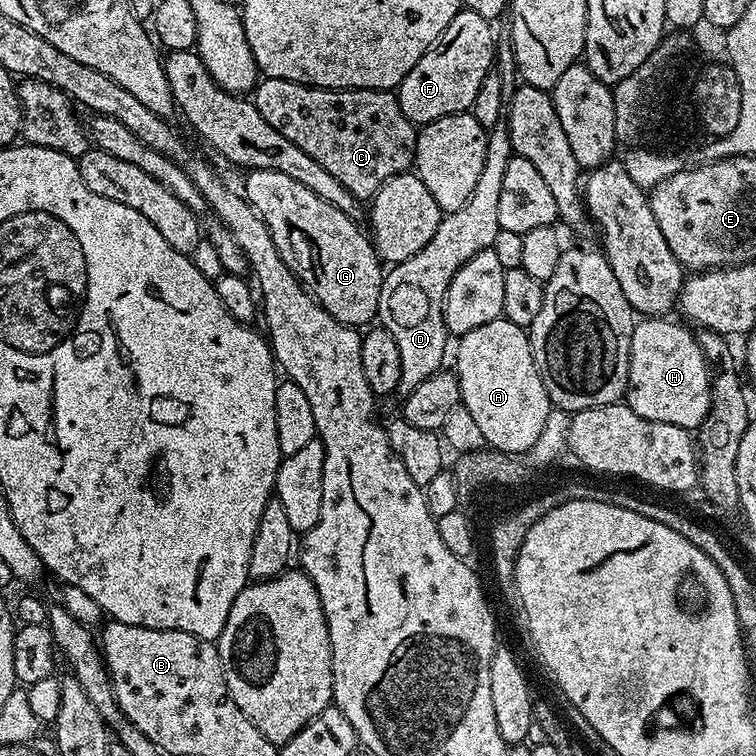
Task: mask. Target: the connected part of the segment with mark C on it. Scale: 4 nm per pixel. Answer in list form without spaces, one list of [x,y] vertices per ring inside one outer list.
[[[264,78],[254,89],[256,109],[282,134],[282,138],[290,138],[298,150],[306,150],[314,162],[323,166],[329,174],[334,174],[350,194],[354,194],[361,202],[371,201],[376,191],[388,180],[398,174],[409,171],[416,158],[417,125],[412,124],[402,114],[402,106],[396,101],[391,91],[375,92],[369,88],[353,88],[337,90],[334,88],[311,88],[309,84],[290,82],[282,78]]]

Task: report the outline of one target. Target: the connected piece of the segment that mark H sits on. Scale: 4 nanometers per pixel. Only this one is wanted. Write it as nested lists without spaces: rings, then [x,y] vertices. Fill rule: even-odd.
[[[644,318],[637,323],[630,346],[630,362],[628,363],[628,391],[626,403],[642,418],[650,422],[670,422],[674,426],[682,426],[689,430],[699,429],[706,418],[712,401],[712,378],[710,366],[700,349],[699,339],[691,336],[672,318]]]

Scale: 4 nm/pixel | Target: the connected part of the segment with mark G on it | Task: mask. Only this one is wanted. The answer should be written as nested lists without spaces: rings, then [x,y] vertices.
[[[254,168],[245,176],[248,177],[244,180],[242,195],[252,205],[253,210],[264,217],[282,262],[286,262],[286,266],[295,271],[300,283],[335,320],[353,326],[371,325],[378,316],[378,298],[382,294],[386,268],[371,242],[369,233],[365,229],[363,232],[353,217],[342,214],[338,206],[330,206],[330,202],[318,198],[314,190],[309,190],[302,186],[302,182],[297,182],[295,178],[289,178],[278,170]]]

